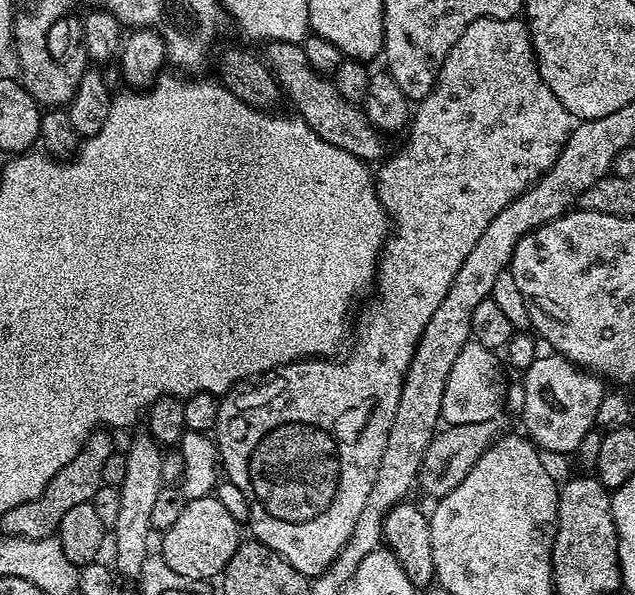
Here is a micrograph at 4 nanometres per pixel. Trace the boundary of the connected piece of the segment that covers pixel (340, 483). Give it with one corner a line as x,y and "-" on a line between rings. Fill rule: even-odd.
483,17
470,23
470,27
462,31
458,43
450,47
450,55
446,55
430,95
423,97
415,106
410,117
410,128
407,130
408,142
392,158
389,156
379,166
380,170
378,168
375,170
376,198
382,203
384,212
394,222
394,232
384,242
380,263
376,266
374,282
376,298
361,311
356,325
354,321
356,346
353,347
352,354
345,361
323,357
306,357
292,361
289,365
278,366
255,384
233,387
220,397
220,410
214,430
218,461
222,466
223,476
232,481
234,487
242,487
242,495
246,495
247,524
252,525
251,536
284,557
304,577
309,579
317,577
322,571
326,571
326,567
330,567
330,563
334,563
334,559
346,547
350,533
354,531
354,523
358,523
358,515
362,515
362,507
366,507
366,499
370,499
370,487
374,487
374,475
378,475
378,463
382,459
382,451
386,451
386,435
390,435
390,423
394,423
394,411
398,411
398,395
402,395
404,376
422,339
422,331
426,331
430,315
434,315
434,311
438,311
438,307
442,304
442,299
446,299
446,291
450,291
450,283
454,283
458,267
466,263
466,255
470,255
470,250
474,247
474,243
478,243
482,231
490,227
494,215
498,215
502,207
514,203
518,195
526,192
556,162
556,156
562,151
573,128
572,114
566,111
566,107
562,107
562,103
558,103
558,95
554,95
554,91
550,91
550,87
546,87
542,79
536,62
536,53
532,50
532,36
528,33
527,24
514,17
510,19

